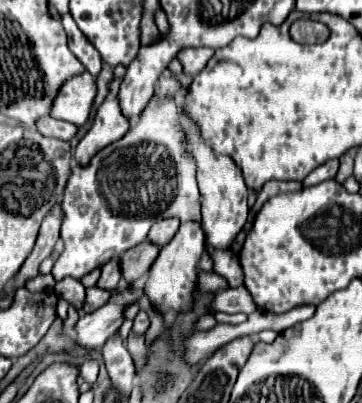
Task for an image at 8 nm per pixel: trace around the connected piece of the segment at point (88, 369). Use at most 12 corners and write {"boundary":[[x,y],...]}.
{"boundary":[[86,361],[80,375],[86,383],[94,383],[98,377],[98,363]]}

